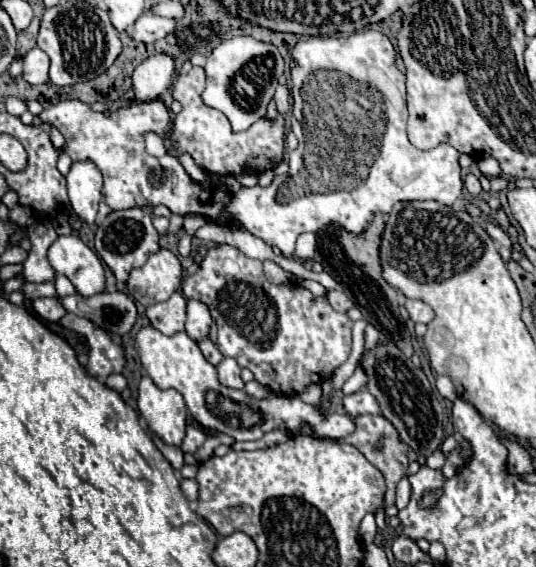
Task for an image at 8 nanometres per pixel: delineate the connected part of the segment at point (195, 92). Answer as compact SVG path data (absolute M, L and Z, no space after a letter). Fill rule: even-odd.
M192 67L186 75L180 75L172 85L172 97L180 101L182 111L174 117L170 139L174 143L176 153L188 153L198 167L202 167L208 173L220 173L220 175L240 175L244 171L248 173L264 173L268 169L274 169L284 155L284 117L278 115L276 119L258 119L252 123L248 131L234 133L228 117L222 111L216 111L208 107L202 101L206 75L202 67Z

